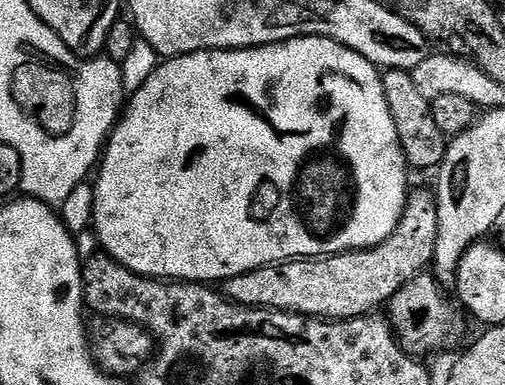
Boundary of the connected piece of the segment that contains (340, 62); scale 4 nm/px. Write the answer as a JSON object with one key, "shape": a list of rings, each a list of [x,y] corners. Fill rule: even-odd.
{"shape":[[[292,37],[289,41],[279,41],[273,45],[257,45],[255,49],[199,49],[197,53],[187,53],[181,57],[170,57],[159,62],[161,65],[141,83],[136,94],[127,98],[126,104],[104,146],[104,152],[98,162],[98,172],[94,177],[94,215],[92,229],[95,230],[99,248],[114,258],[122,267],[134,271],[143,277],[167,279],[177,283],[223,283],[231,277],[261,269],[267,265],[287,263],[297,259],[310,257],[333,257],[335,253],[349,253],[351,249],[373,249],[382,243],[398,227],[404,218],[404,208],[408,202],[410,184],[408,173],[410,166],[404,159],[404,152],[398,143],[398,131],[394,127],[394,119],[390,119],[390,107],[386,107],[386,91],[382,91],[384,82],[381,70],[370,64],[358,51],[346,47],[342,43],[332,41],[328,37]]]}

